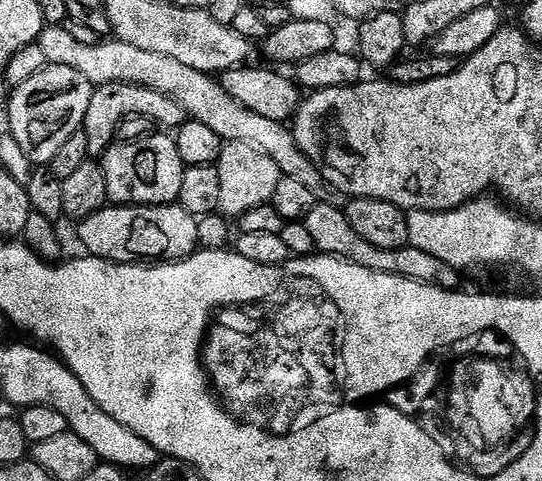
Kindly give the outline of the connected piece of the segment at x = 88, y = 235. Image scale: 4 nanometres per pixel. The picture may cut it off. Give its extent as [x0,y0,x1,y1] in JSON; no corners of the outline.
[77,205,199,265]

